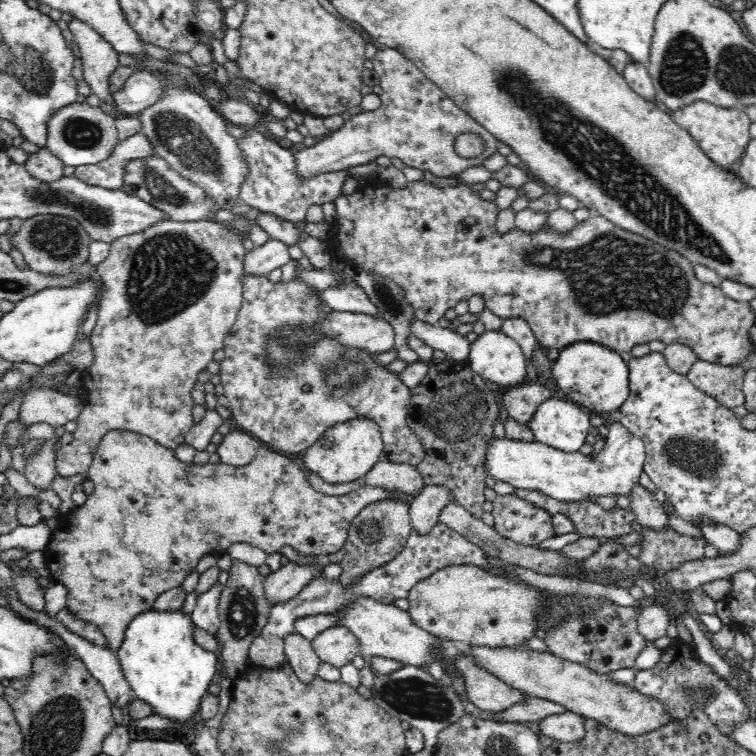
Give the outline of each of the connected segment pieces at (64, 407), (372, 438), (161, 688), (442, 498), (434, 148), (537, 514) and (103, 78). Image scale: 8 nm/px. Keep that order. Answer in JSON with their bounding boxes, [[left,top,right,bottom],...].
[[17,388,84,428],[304,418,384,484],[116,608,220,724],[409,485,453,534],[293,47,500,179],[493,492,556,547],[69,18,119,108]]

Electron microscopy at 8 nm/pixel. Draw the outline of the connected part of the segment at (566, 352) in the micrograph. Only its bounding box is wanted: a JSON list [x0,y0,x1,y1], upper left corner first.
[551,342,630,413]

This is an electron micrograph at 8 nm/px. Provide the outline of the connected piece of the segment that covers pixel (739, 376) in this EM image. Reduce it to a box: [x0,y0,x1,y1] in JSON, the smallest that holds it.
[686,359,746,409]

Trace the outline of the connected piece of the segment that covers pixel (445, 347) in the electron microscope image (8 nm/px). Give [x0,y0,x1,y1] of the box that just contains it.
[410,318,470,362]

